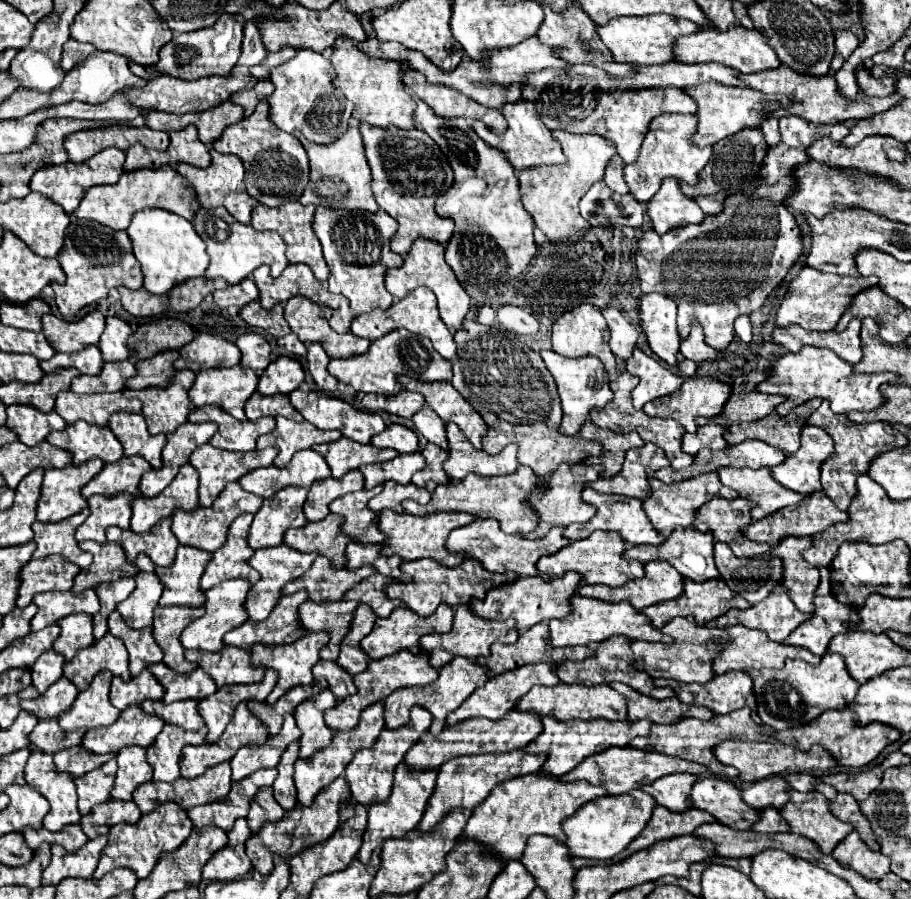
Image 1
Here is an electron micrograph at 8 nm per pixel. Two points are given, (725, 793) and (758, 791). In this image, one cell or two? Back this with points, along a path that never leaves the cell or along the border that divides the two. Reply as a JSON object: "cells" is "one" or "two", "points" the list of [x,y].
{"cells":"two","points":[[742,788],[740,795],[743,799],[743,802],[745,804],[748,804],[748,807],[754,808],[756,811],[759,811]]}

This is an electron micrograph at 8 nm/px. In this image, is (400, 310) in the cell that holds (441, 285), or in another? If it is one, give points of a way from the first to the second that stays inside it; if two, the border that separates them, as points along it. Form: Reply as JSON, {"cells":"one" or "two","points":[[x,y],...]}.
{"cells":"two","points":[[394,299],[408,296],[408,293],[411,293],[419,286],[430,288],[437,297],[439,312],[443,322],[454,333]]}

